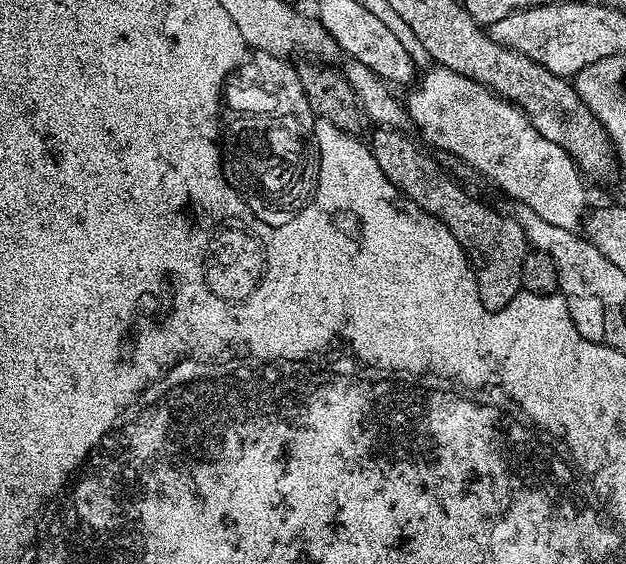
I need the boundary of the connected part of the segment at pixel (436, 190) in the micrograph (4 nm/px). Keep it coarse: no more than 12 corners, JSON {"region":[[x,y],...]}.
{"region":[[404,131],[371,155],[400,195],[443,222],[482,309],[522,291],[531,250],[516,215],[468,196]]}

